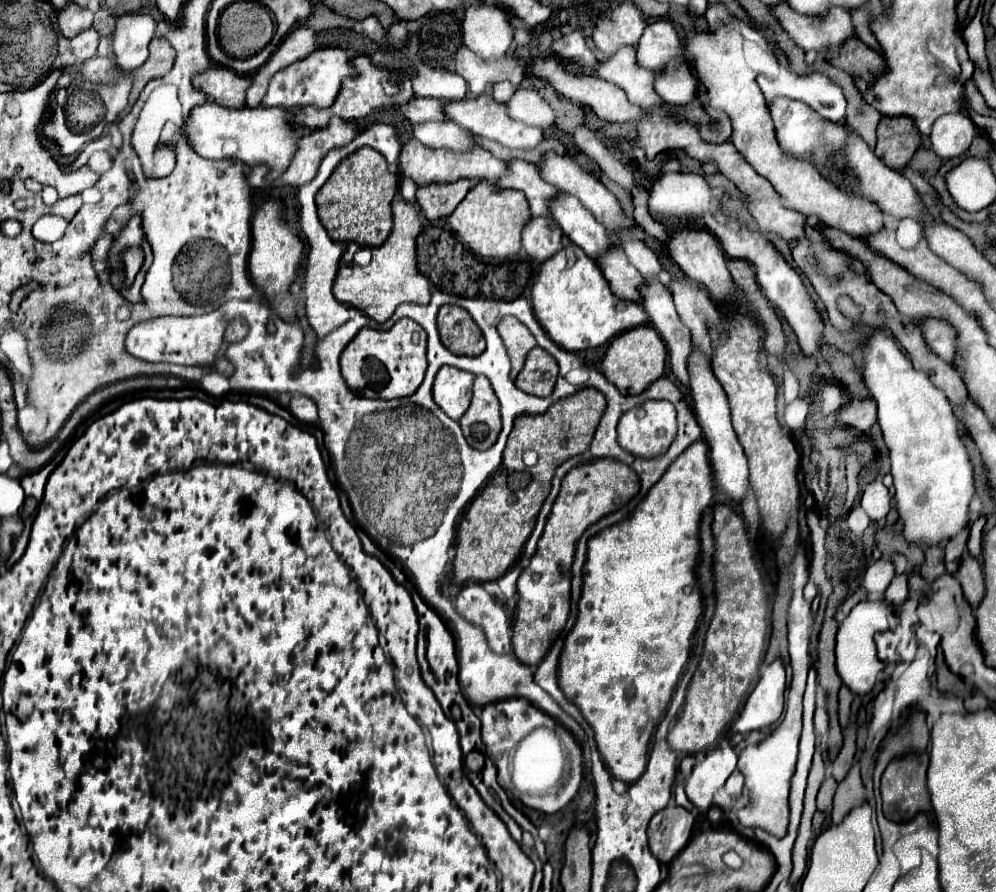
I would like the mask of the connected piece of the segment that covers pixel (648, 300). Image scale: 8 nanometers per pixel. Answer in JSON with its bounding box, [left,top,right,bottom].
[642,281,692,391]

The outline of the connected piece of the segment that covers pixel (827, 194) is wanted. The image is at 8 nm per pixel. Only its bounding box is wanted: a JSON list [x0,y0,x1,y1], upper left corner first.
[686,21,884,237]

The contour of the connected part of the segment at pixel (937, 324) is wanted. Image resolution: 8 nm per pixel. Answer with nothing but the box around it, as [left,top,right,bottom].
[922,319,956,363]

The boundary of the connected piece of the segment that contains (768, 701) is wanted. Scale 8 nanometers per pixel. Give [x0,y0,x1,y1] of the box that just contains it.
[726,661,786,741]

